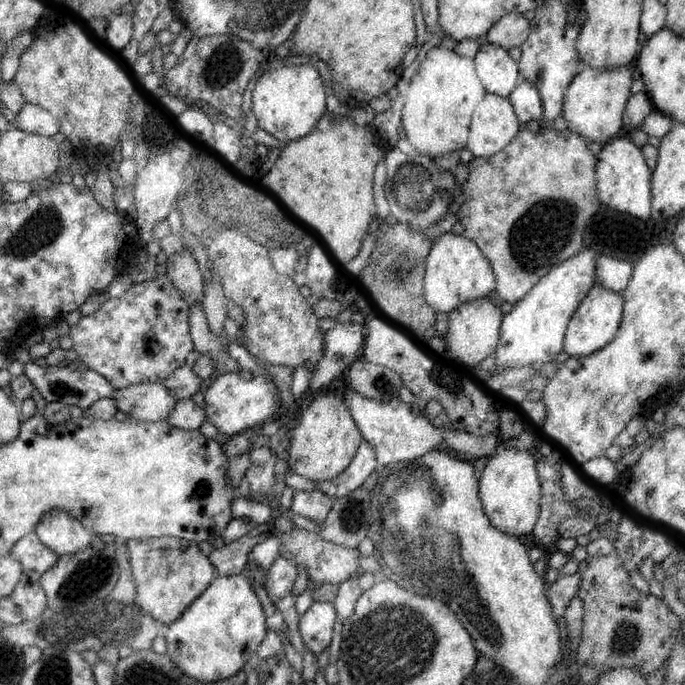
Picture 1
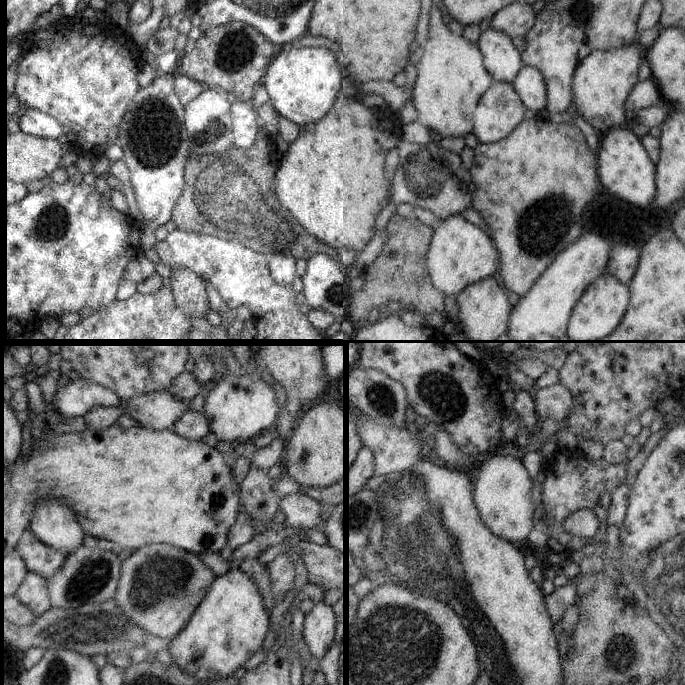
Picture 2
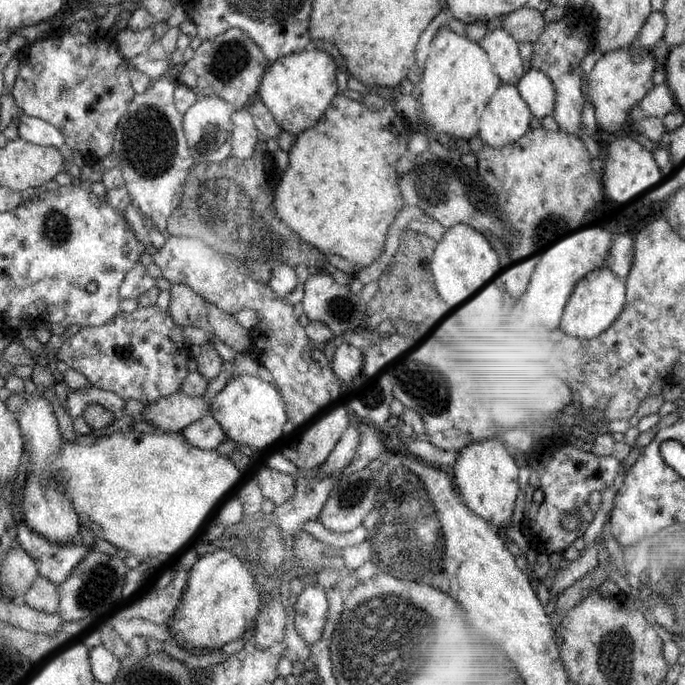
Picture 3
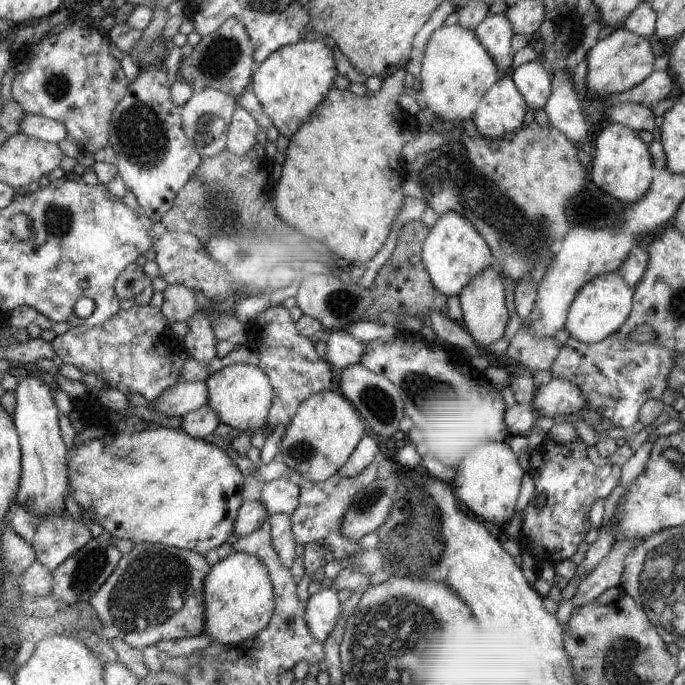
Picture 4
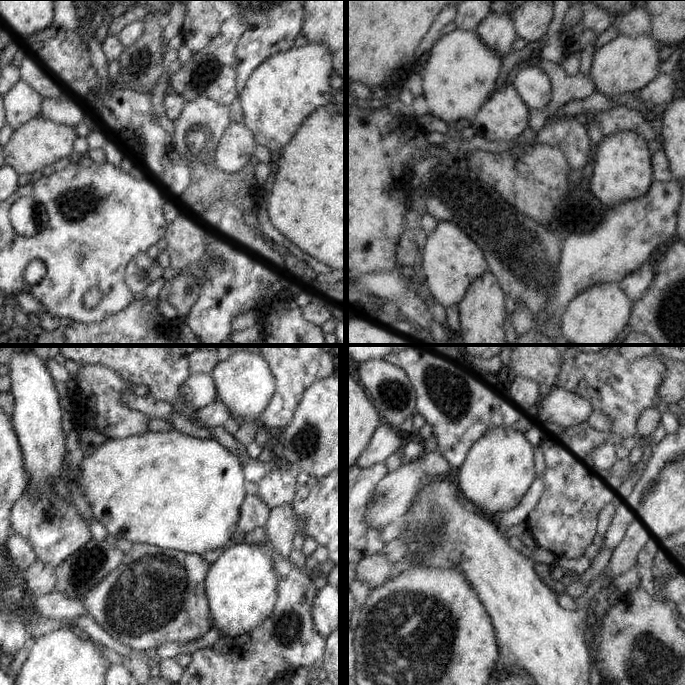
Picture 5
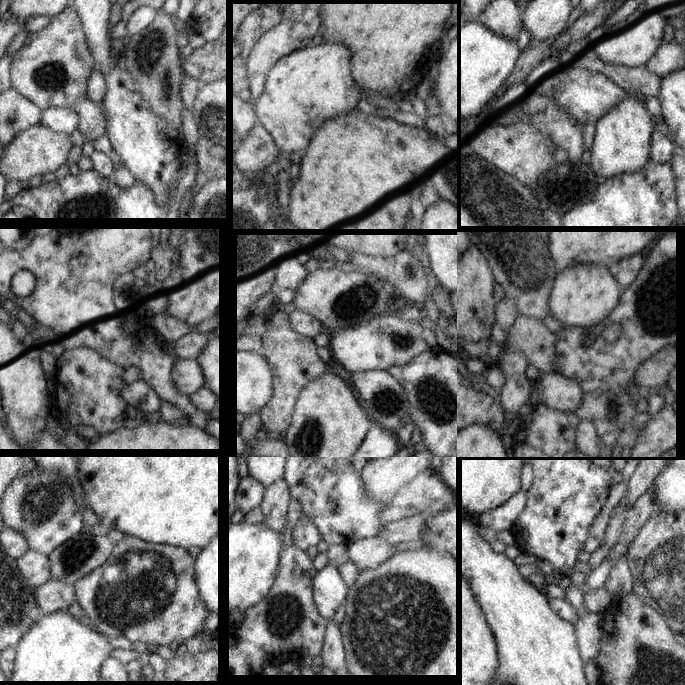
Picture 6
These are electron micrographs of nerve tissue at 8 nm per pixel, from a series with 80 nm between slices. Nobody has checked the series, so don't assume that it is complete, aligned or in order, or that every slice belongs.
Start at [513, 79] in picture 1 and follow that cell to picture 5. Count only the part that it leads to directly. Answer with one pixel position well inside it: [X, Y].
[497, 32]

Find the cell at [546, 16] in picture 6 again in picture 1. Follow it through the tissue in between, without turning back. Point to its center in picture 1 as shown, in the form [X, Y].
[513, 31]

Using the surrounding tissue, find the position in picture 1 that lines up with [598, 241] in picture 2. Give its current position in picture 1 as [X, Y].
[594, 251]

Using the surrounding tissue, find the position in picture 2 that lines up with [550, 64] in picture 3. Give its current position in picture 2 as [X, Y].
[544, 54]

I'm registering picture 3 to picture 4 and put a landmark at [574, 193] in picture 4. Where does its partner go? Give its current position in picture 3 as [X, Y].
[582, 203]

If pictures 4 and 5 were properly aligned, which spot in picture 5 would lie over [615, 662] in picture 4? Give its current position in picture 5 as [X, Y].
[628, 657]

